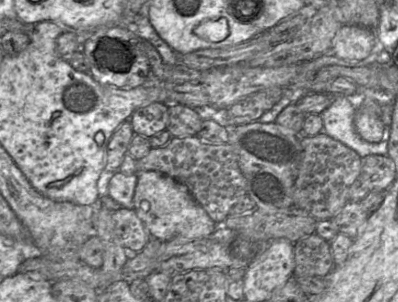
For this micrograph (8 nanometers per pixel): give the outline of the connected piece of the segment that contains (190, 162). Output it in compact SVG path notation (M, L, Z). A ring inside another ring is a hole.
M196 135L172 137L166 145L151 148L137 161L137 172L142 171L159 171L184 184L216 223L224 222L232 206L247 194L247 181L233 147L228 143L207 143Z

